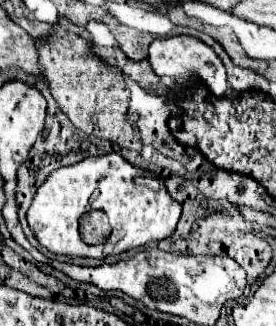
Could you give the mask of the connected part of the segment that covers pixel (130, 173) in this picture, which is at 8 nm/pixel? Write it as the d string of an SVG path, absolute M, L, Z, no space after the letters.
M111 152L103 156L85 158L73 166L59 168L39 186L33 204L27 212L27 222L37 236L37 240L53 254L63 256L85 256L85 258L103 258L103 246L89 246L79 236L79 218L81 214L97 208L109 216L111 222L111 244L115 254L121 254L131 248L139 248L147 242L157 242L169 238L175 232L175 226L181 218L181 206L169 194L163 182L159 188L151 188L147 178L151 174L129 164L121 154Z

